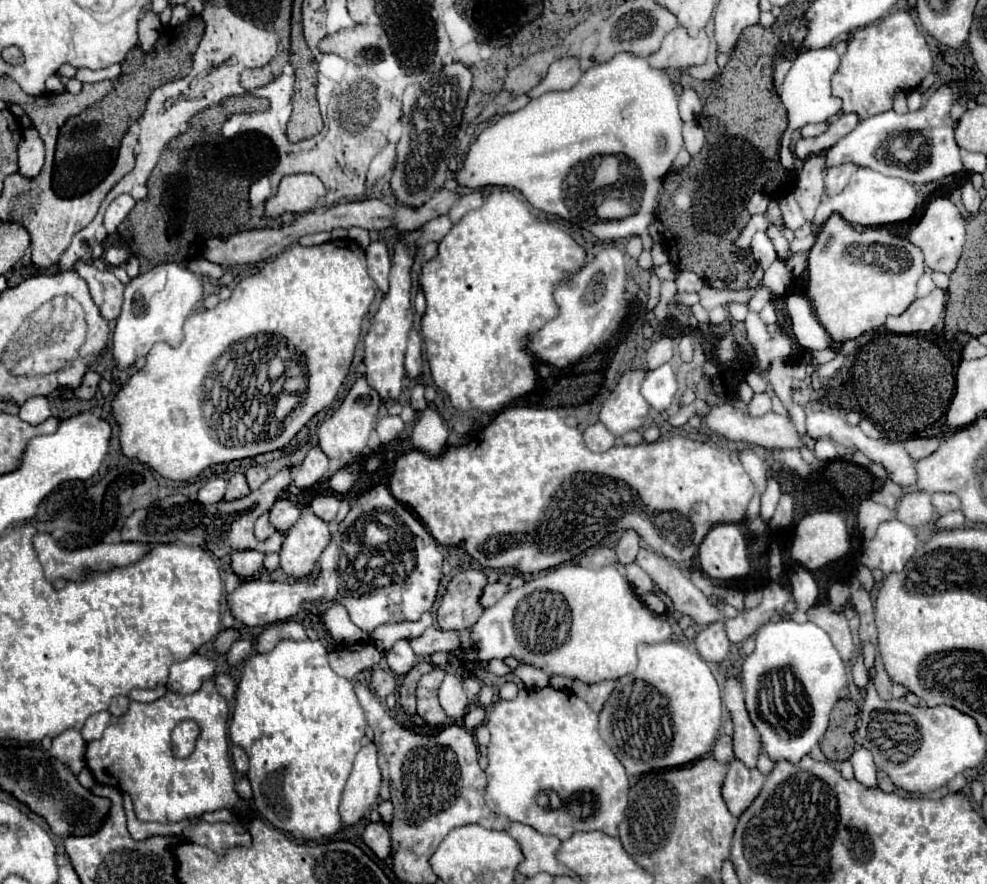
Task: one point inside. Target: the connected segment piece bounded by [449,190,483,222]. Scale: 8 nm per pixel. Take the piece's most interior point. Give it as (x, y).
(473, 200)

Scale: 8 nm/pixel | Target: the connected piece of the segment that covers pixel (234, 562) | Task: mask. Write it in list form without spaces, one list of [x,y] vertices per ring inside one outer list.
[[[237,550],[231,554],[231,568],[245,580],[259,572],[259,568],[263,566],[263,558],[265,554],[257,550]]]

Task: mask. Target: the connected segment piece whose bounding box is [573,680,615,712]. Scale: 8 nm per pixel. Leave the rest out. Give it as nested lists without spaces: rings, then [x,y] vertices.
[[[605,680],[605,682],[597,682],[597,684],[583,684],[583,682],[573,682],[573,692],[583,698],[591,710],[599,712],[603,708],[603,704],[607,702],[611,690],[613,690],[615,682],[613,680]]]

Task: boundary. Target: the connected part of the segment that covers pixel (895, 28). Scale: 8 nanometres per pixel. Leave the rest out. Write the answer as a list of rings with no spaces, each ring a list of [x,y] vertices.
[[[897,10],[879,20],[879,24],[865,26],[851,34],[847,54],[833,76],[833,94],[843,100],[841,112],[857,112],[859,120],[891,110],[893,96],[899,88],[917,88],[917,84],[931,72],[933,60],[925,36],[917,30],[909,10]]]

